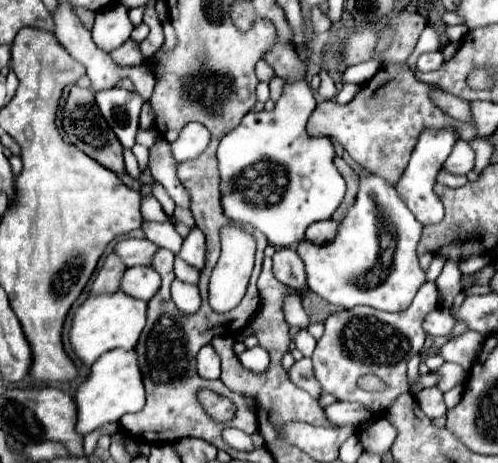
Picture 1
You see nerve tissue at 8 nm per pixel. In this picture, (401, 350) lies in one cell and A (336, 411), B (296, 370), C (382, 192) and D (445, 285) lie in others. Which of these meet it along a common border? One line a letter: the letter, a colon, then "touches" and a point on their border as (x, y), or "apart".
A: touches (362, 405)
B: touches (314, 374)
C: touches (384, 310)
D: touches (438, 293)

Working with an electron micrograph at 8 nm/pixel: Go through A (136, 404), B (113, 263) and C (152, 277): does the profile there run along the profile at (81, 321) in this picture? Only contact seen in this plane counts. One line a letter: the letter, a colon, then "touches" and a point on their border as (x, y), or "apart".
A: touches (110, 350)
B: touches (104, 294)
C: touches (132, 297)

